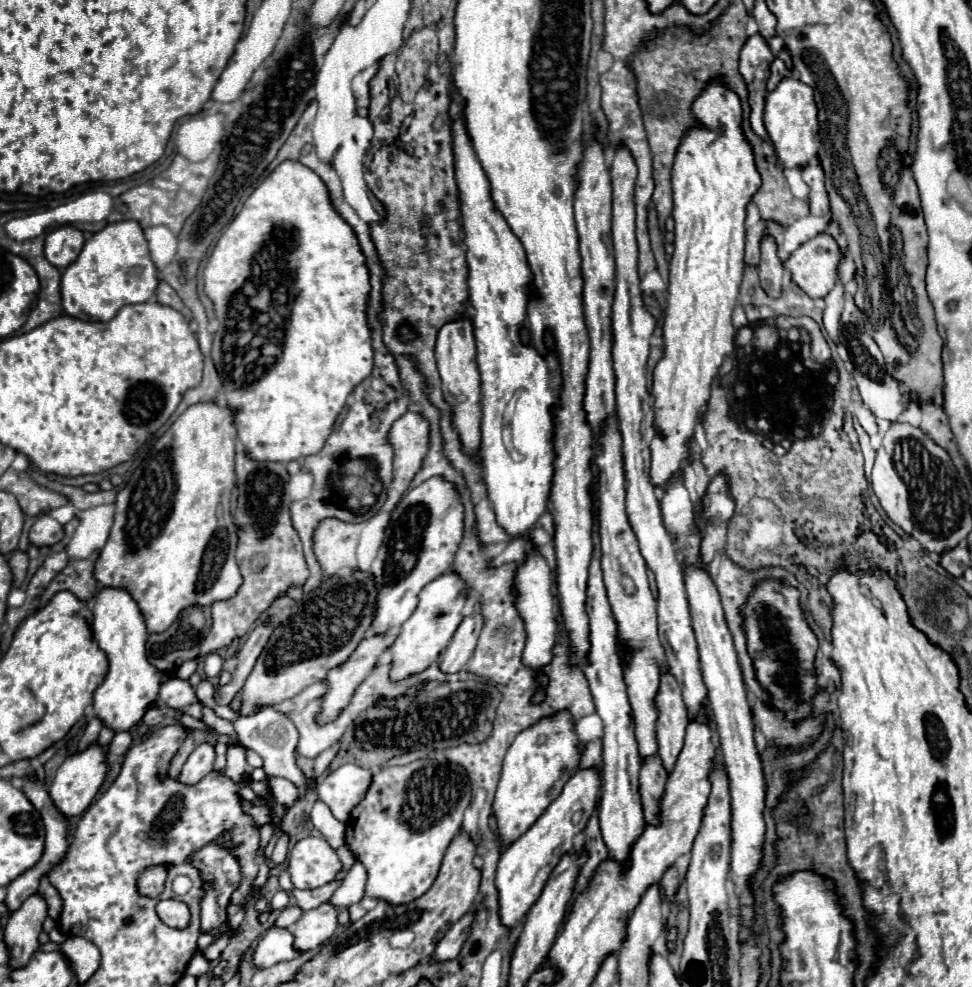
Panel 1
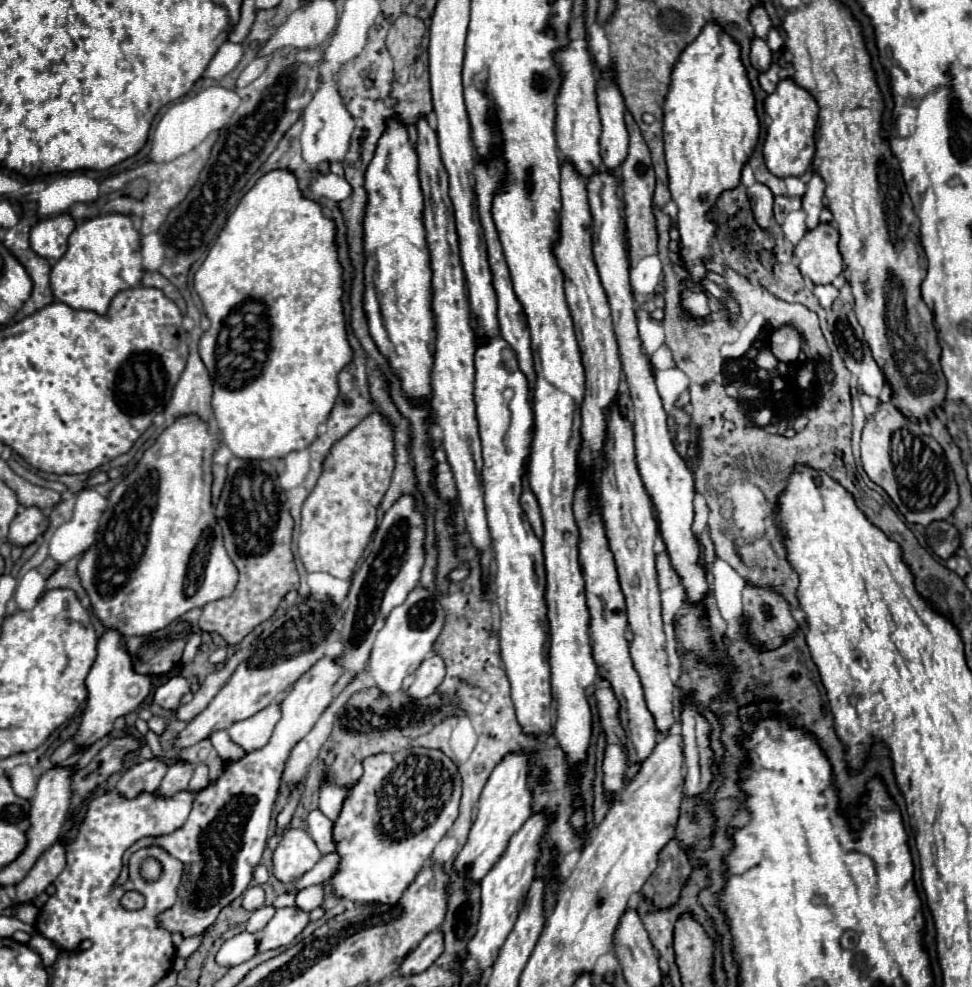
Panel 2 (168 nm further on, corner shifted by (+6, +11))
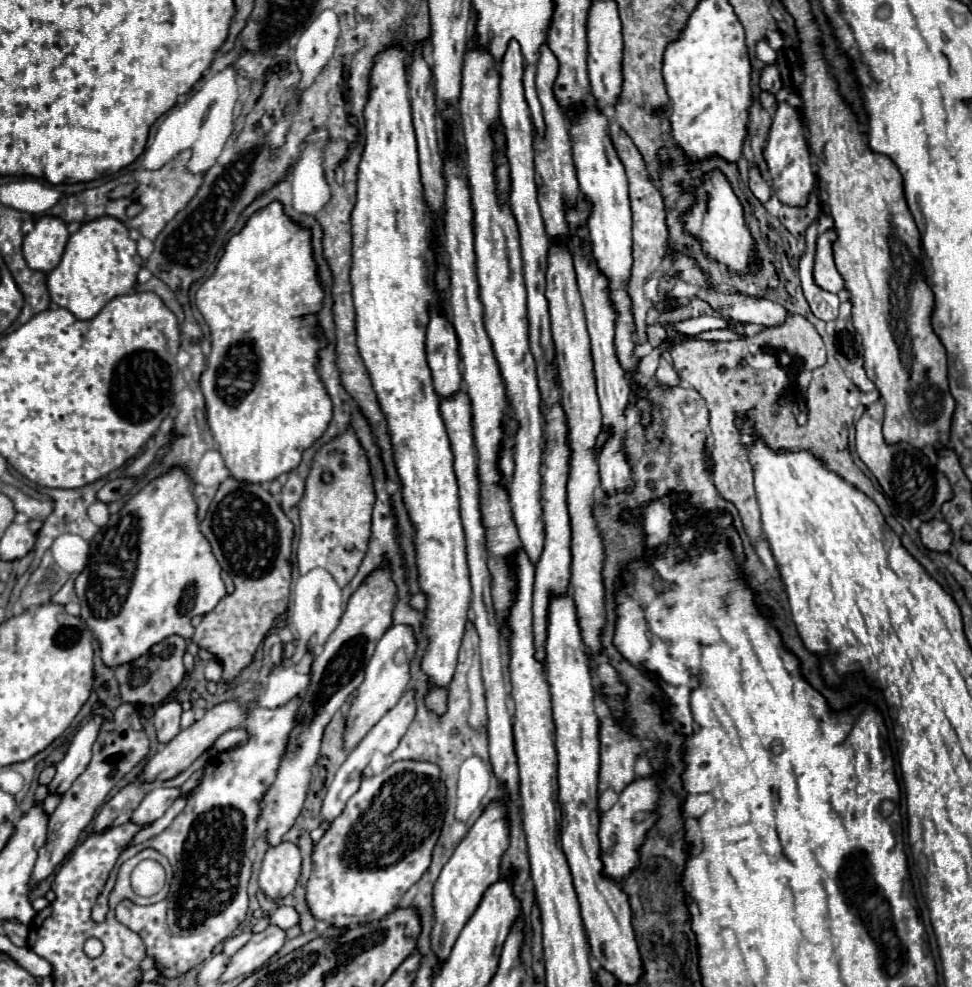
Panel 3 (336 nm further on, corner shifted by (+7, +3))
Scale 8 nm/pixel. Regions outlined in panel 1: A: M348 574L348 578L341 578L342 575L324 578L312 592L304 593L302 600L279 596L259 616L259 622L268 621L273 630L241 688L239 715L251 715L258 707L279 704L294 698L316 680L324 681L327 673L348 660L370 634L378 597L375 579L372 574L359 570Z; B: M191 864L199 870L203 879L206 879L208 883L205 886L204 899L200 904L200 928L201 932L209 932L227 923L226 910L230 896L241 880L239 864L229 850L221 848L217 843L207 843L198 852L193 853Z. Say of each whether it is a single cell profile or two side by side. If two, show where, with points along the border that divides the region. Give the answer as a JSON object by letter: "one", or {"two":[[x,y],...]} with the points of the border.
{"A":"one","B":"one"}

